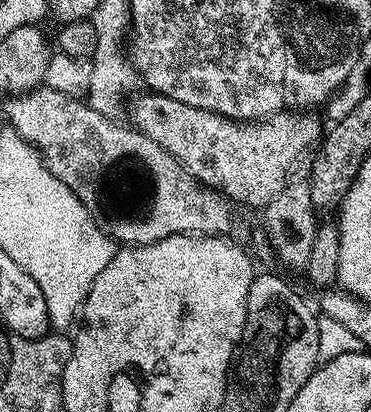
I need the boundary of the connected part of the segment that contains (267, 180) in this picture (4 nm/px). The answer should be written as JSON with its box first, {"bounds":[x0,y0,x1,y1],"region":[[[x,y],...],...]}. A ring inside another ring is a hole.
{"bounds":[130,95,324,210],"region":[[[145,95],[133,97],[134,105],[130,108],[133,127],[172,154],[201,184],[221,192],[235,205],[247,204],[255,210],[266,208],[284,190],[284,182],[297,165],[294,163],[319,143],[324,132],[324,124],[322,128],[314,114],[302,110],[278,112],[257,122],[239,122],[184,106],[176,98]]]}

